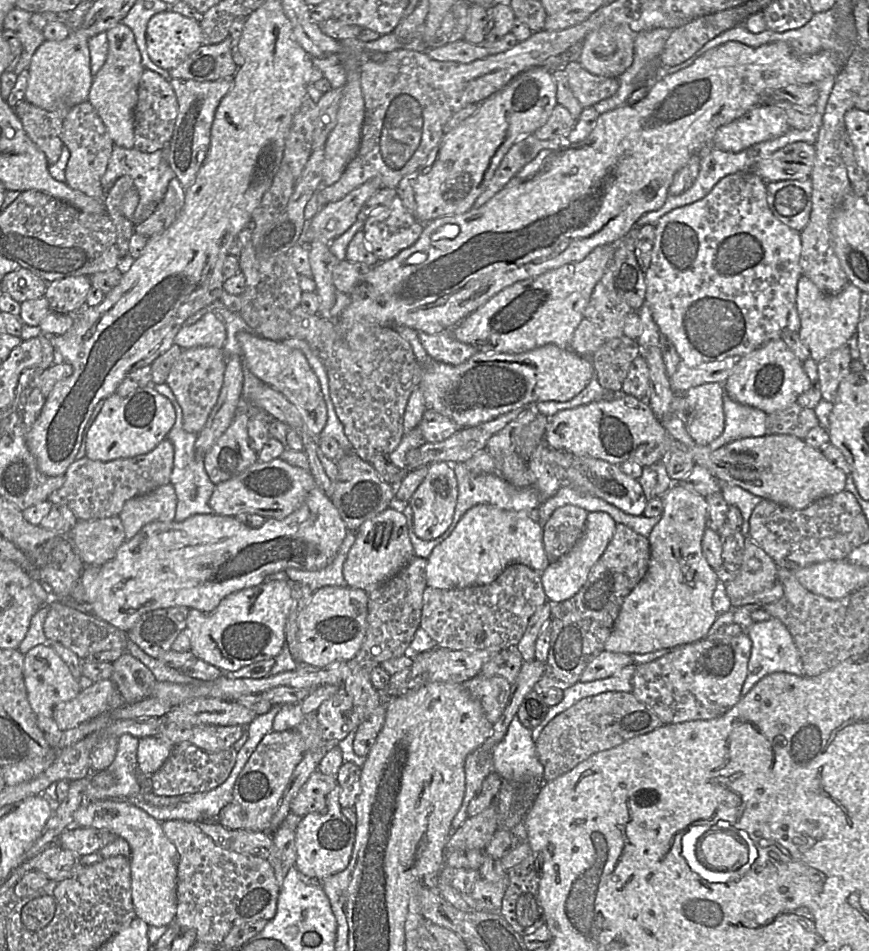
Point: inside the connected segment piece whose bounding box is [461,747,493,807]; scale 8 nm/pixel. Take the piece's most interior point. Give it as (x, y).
(478, 765)

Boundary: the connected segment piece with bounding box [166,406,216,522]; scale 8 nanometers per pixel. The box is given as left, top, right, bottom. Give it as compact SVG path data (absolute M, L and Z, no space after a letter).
M179 406L175 407L175 422L170 429L166 439L170 440L174 447L173 469L169 483L175 489L177 496L177 506L173 521L182 522L196 514L211 514L209 499L216 487L209 479L204 469L204 457L195 456L195 434L188 434L183 429L182 412Z

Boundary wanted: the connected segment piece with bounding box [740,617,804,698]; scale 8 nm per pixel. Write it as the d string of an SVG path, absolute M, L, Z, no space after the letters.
M771 617L766 621L753 622L745 630L751 639L752 648L747 666L747 675L741 688L741 698L745 696L763 677L775 673L786 672L803 676L803 667L795 642L781 620Z

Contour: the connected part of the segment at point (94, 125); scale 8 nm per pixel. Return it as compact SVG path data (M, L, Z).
M88 100L70 108L63 120L61 138L63 146L70 151L64 182L72 189L79 190L90 197L102 199L104 190L101 186L101 177L106 170L114 143L102 119Z

